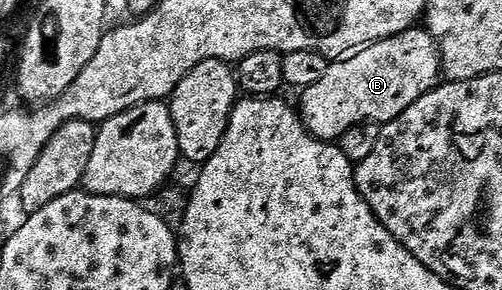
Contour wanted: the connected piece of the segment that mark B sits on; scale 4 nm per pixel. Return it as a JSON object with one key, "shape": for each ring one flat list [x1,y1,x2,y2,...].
{"shape":[[422,26,370,43,332,62,325,77,309,85,298,96,297,110,305,129,315,139,338,141,345,129,358,123,384,124,401,117,413,101,439,86,443,75,443,53,439,42]]}

